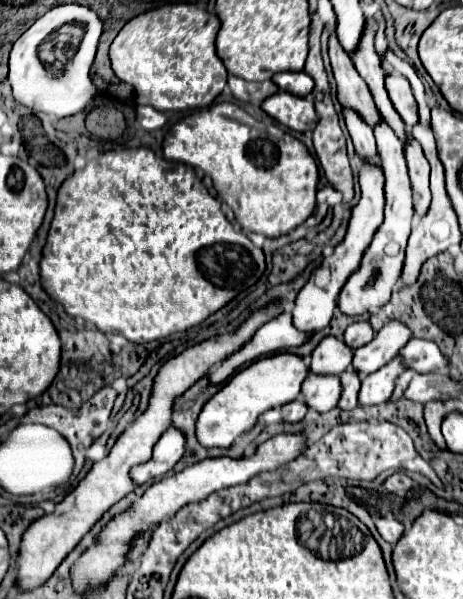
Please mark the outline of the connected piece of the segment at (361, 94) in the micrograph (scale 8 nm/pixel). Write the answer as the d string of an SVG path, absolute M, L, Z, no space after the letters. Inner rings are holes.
M335 34L329 38L329 58L337 80L339 104L347 110L355 110L371 128L375 128L381 120L379 110L367 90L367 84L357 74L351 58L345 54L345 50L341 50L339 42L335 42Z

